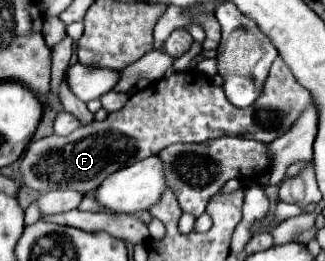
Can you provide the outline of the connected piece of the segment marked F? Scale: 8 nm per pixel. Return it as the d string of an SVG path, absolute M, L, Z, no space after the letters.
M281 57L273 61L263 93L247 109L233 107L225 97L225 91L195 69L173 73L131 95L127 105L109 113L105 121L79 127L67 137L49 135L33 141L21 161L23 183L35 191L71 189L85 195L113 171L147 159L149 155L157 155L173 143L201 143L225 135L271 143L287 133L307 107L309 91L297 83Z

